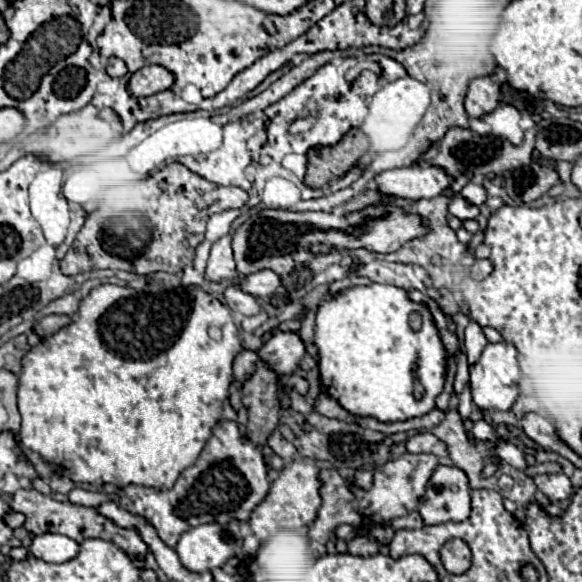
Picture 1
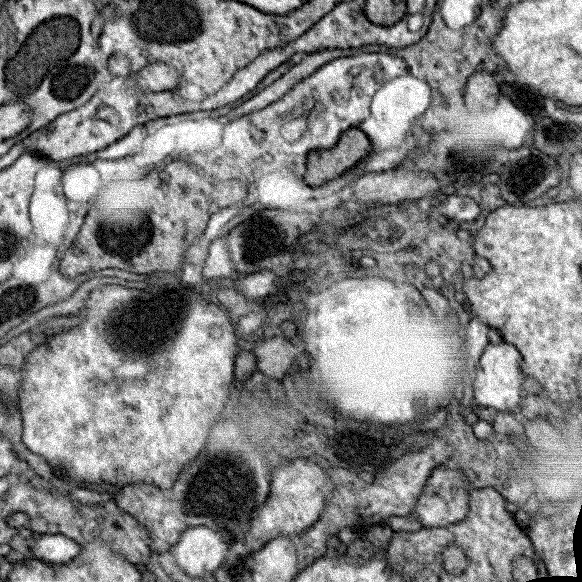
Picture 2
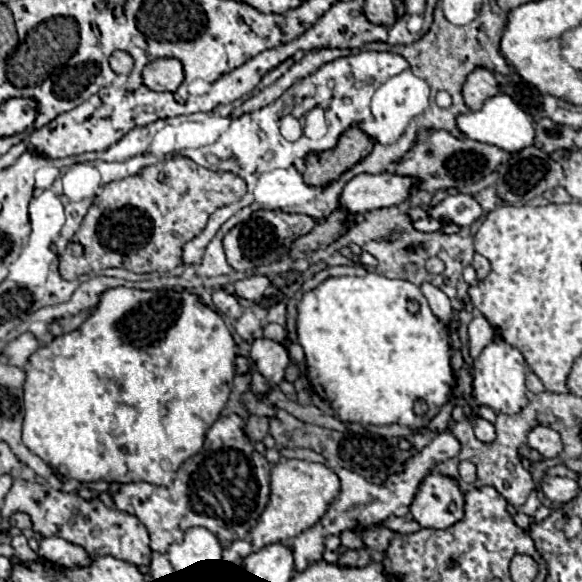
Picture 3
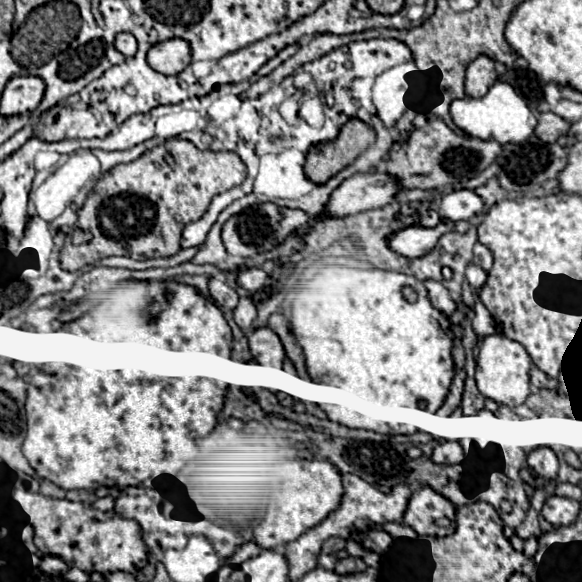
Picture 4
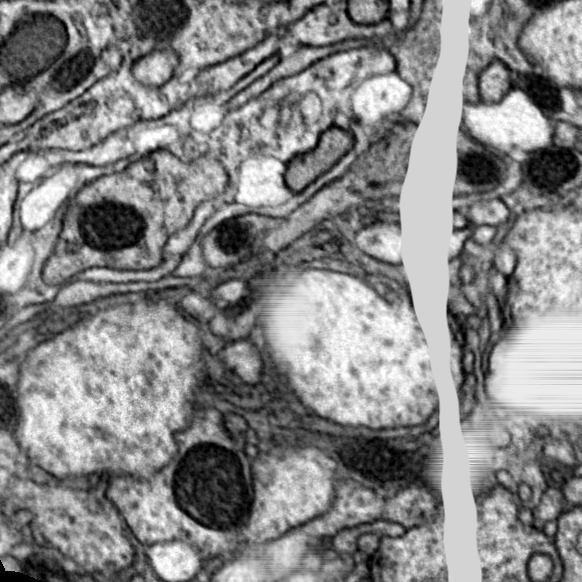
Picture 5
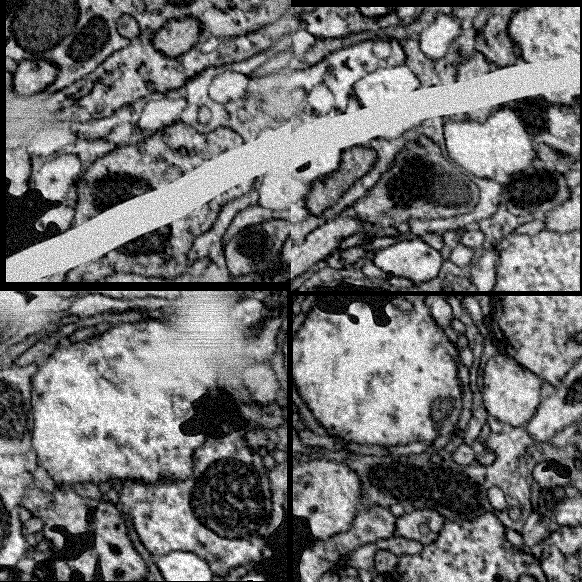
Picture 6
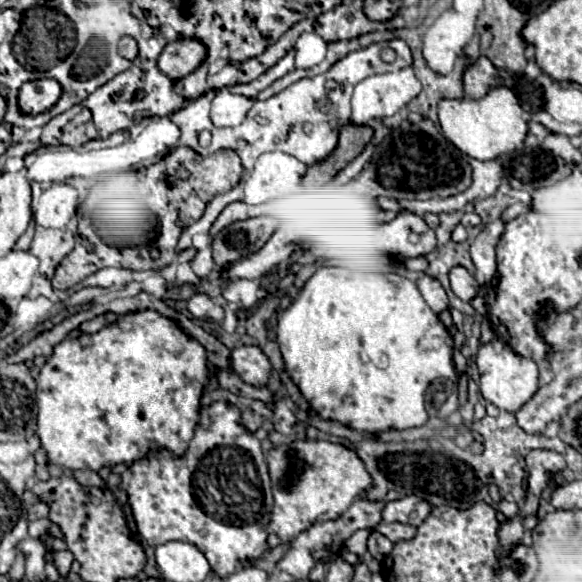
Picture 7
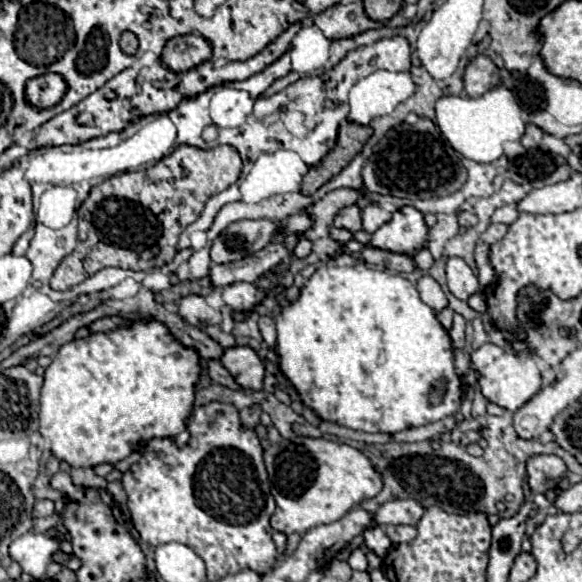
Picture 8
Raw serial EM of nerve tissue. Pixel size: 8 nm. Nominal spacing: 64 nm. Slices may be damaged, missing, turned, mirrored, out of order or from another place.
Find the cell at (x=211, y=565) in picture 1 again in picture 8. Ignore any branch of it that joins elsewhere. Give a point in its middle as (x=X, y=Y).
(x=177, y=564)

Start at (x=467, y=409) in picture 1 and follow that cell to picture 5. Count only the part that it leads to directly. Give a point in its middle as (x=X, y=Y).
(x=494, y=304)

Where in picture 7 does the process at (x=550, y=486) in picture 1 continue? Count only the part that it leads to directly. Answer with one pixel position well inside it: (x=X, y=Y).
(x=577, y=495)

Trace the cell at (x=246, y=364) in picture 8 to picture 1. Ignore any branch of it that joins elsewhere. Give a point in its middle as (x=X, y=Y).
(x=284, y=351)

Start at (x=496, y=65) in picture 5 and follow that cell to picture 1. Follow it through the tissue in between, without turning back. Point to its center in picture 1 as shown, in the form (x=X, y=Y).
(x=483, y=95)

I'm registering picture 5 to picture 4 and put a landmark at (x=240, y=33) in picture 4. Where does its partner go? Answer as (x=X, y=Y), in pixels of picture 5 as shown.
(x=217, y=48)

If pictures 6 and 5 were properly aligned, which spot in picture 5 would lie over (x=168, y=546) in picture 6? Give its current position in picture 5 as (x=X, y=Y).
(x=155, y=534)

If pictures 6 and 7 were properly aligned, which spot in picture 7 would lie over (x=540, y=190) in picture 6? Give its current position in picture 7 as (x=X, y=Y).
(x=537, y=169)

